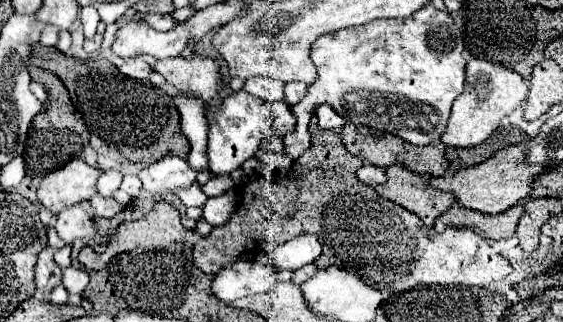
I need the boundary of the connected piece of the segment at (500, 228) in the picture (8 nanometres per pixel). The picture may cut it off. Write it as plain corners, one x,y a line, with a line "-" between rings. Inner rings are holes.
455,203
451,205
451,209
447,209
443,215
435,219
433,229
436,233
442,233
443,229
448,227
469,228
485,237
490,247
497,253
505,255
505,249
507,251
511,249
511,265
517,265
519,261
523,261
526,253
518,246
515,234
521,213
523,205
513,205
511,209
499,215
483,215
471,209
463,209
459,203

